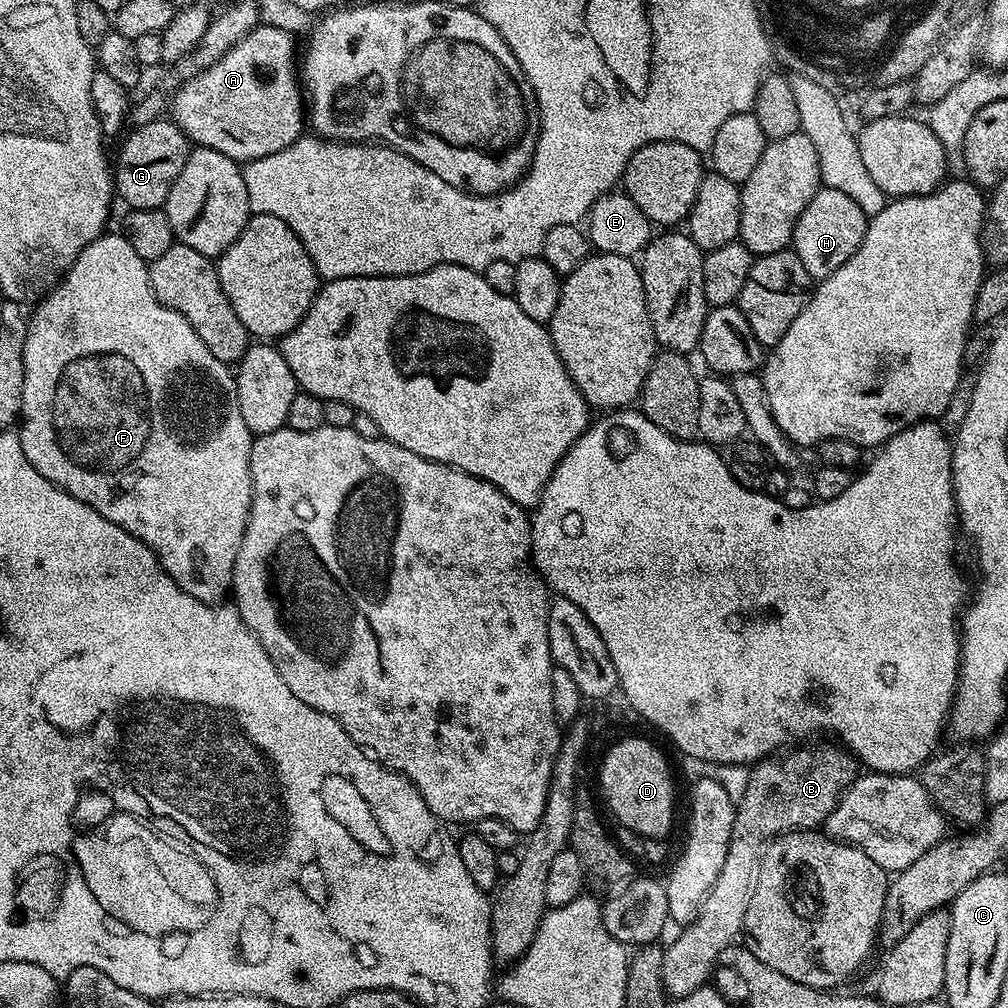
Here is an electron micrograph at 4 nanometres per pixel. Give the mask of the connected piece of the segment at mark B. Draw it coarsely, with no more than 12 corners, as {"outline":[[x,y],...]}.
{"outline":[[840,746],[751,765],[726,862],[667,945],[672,1000],[741,935],[764,843],[819,829],[856,780]]}

